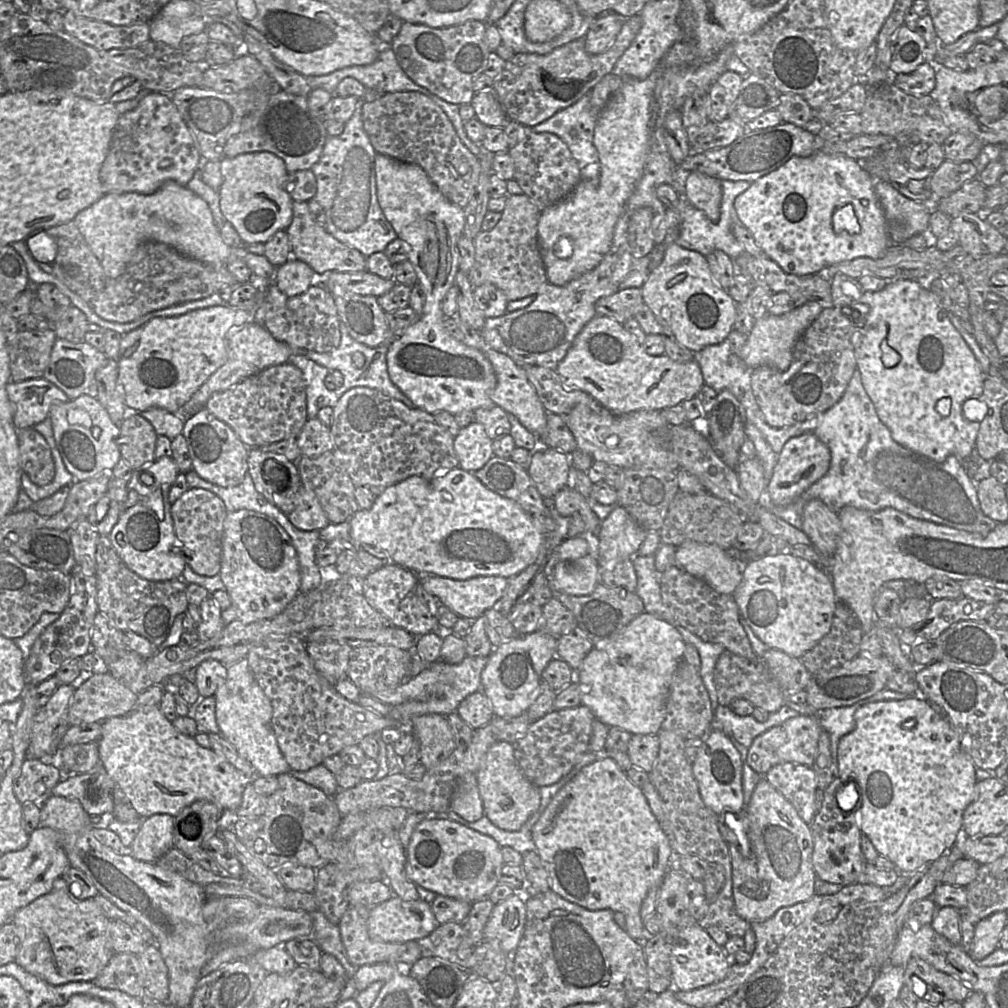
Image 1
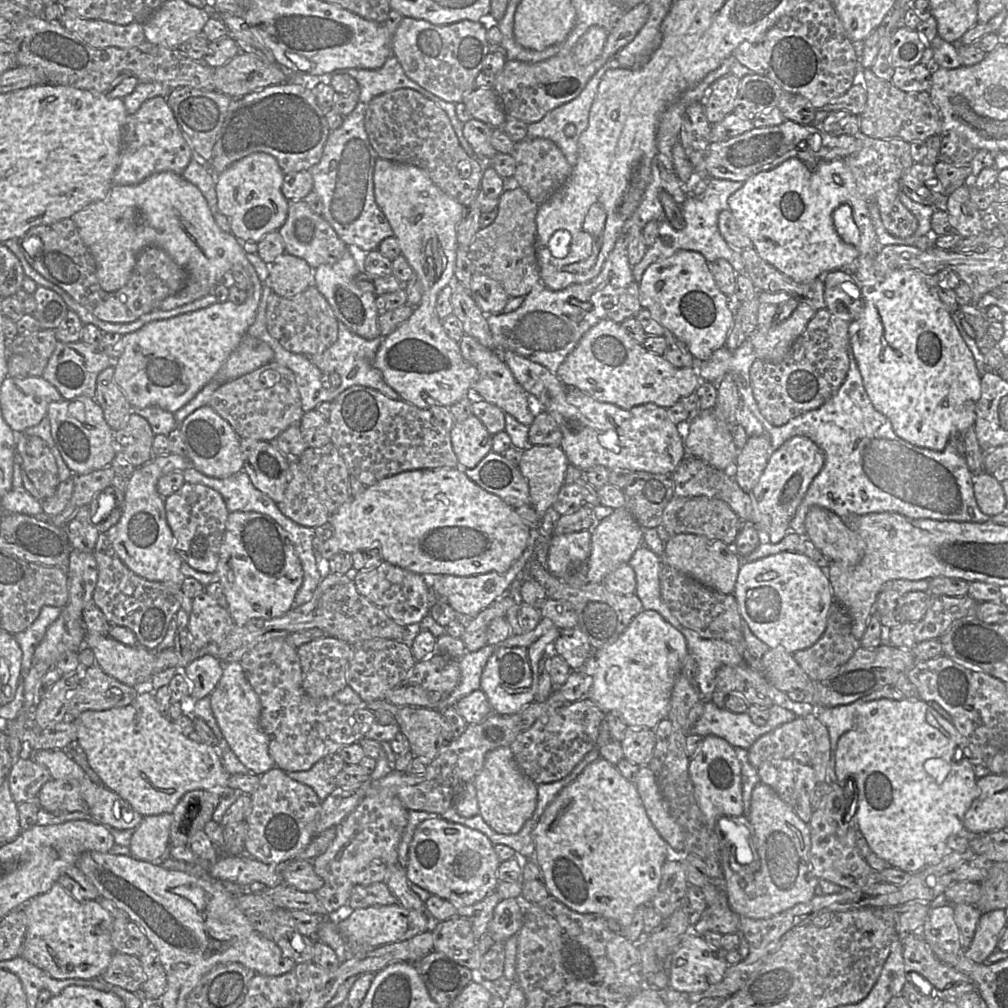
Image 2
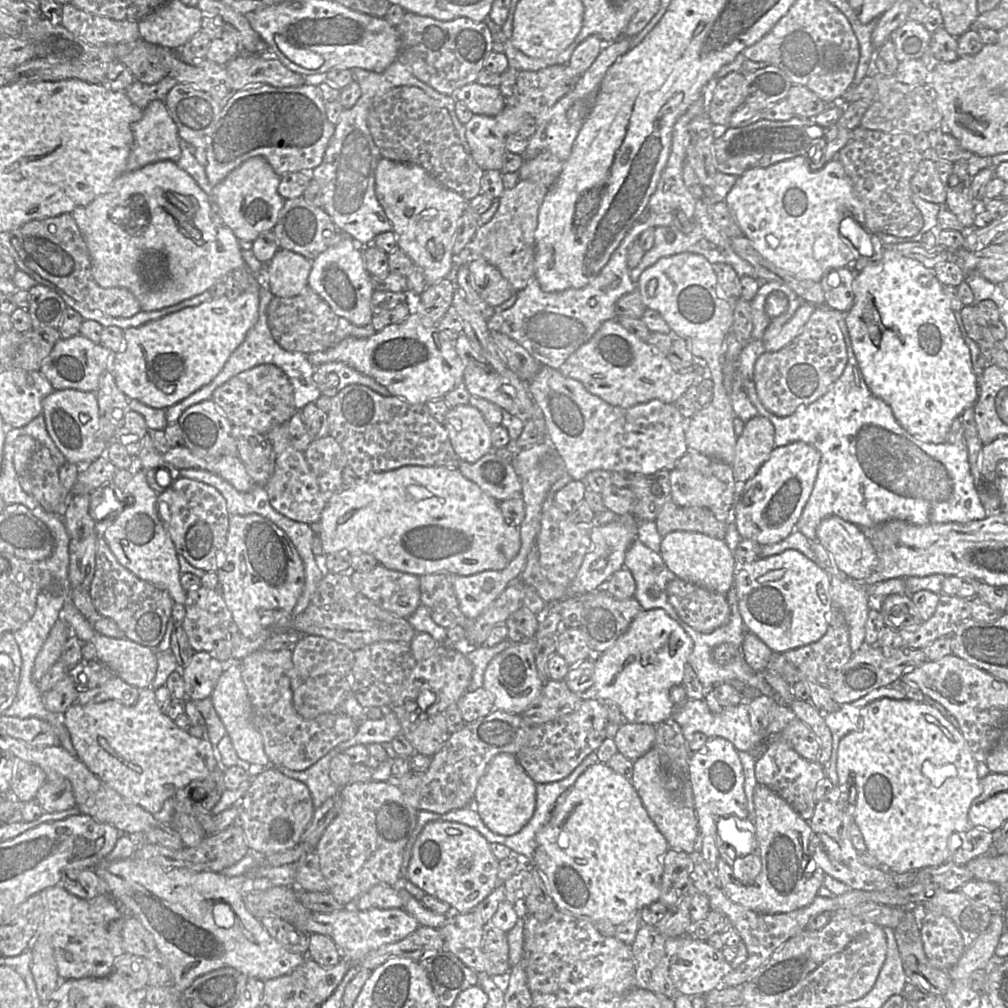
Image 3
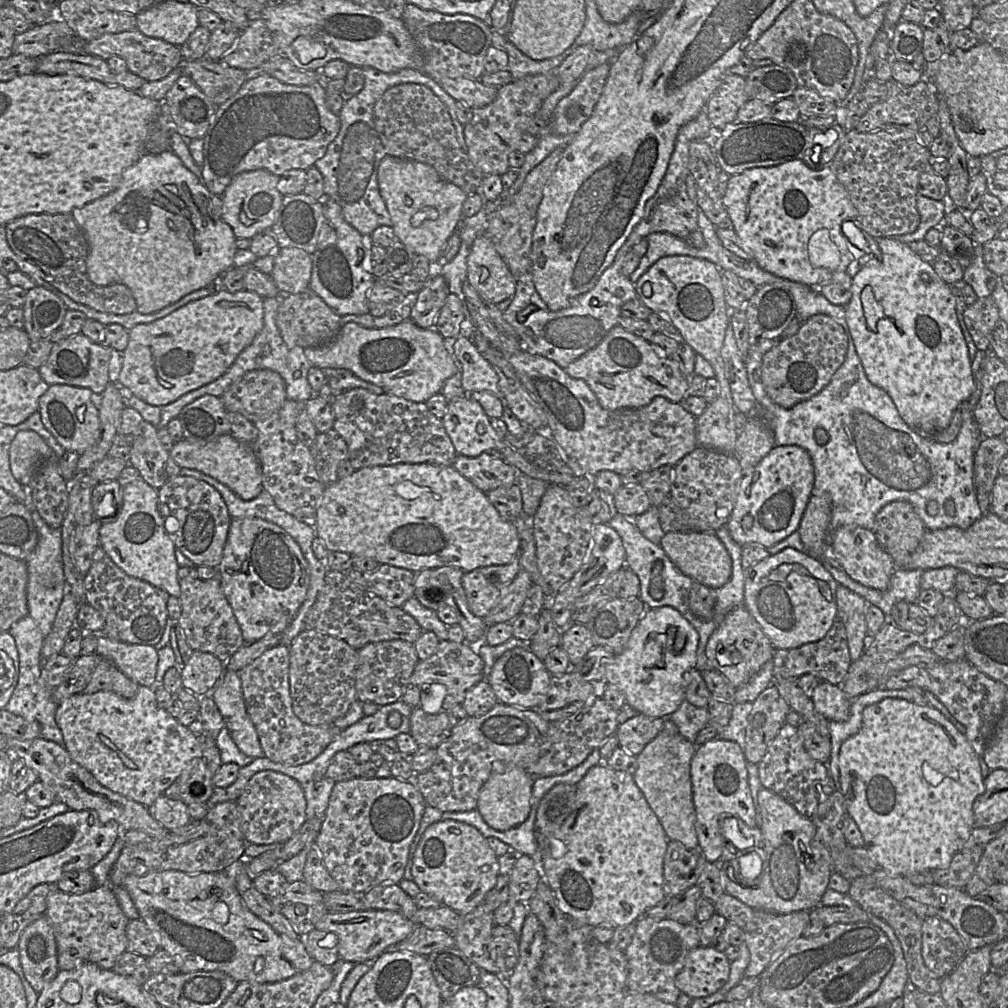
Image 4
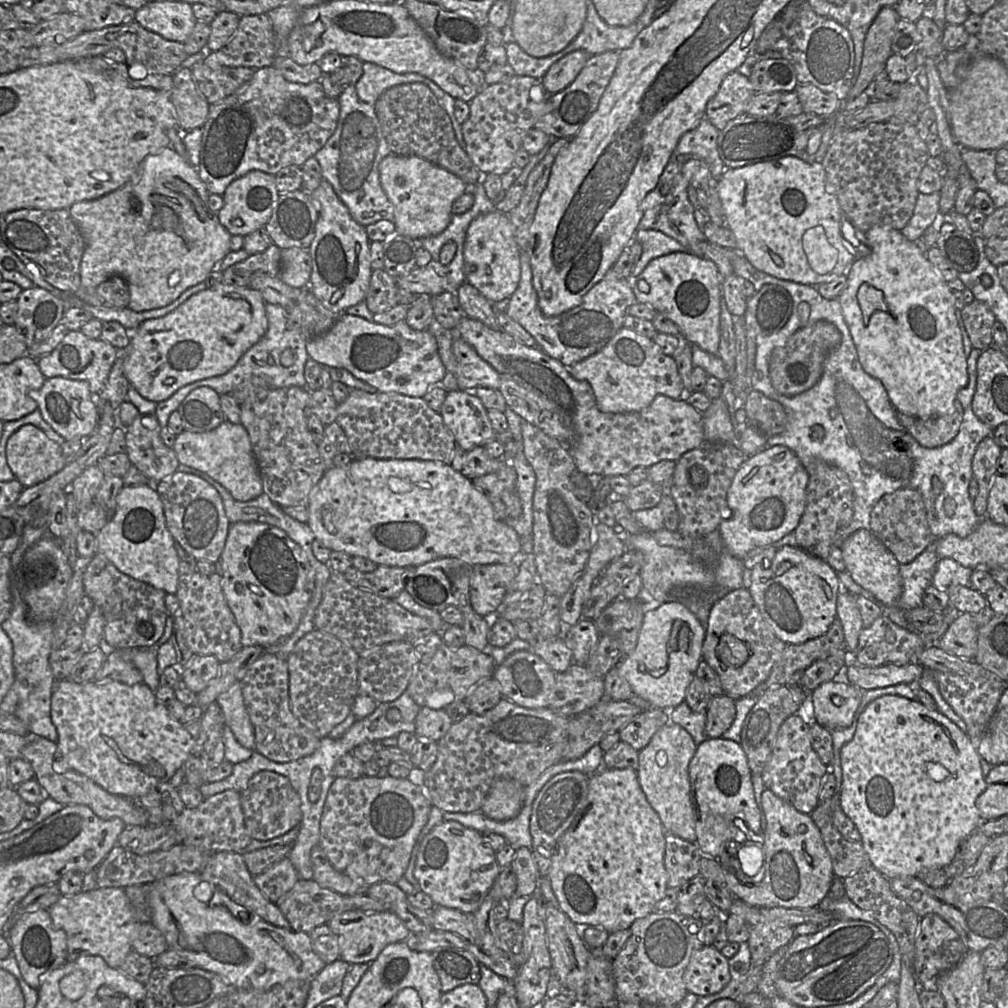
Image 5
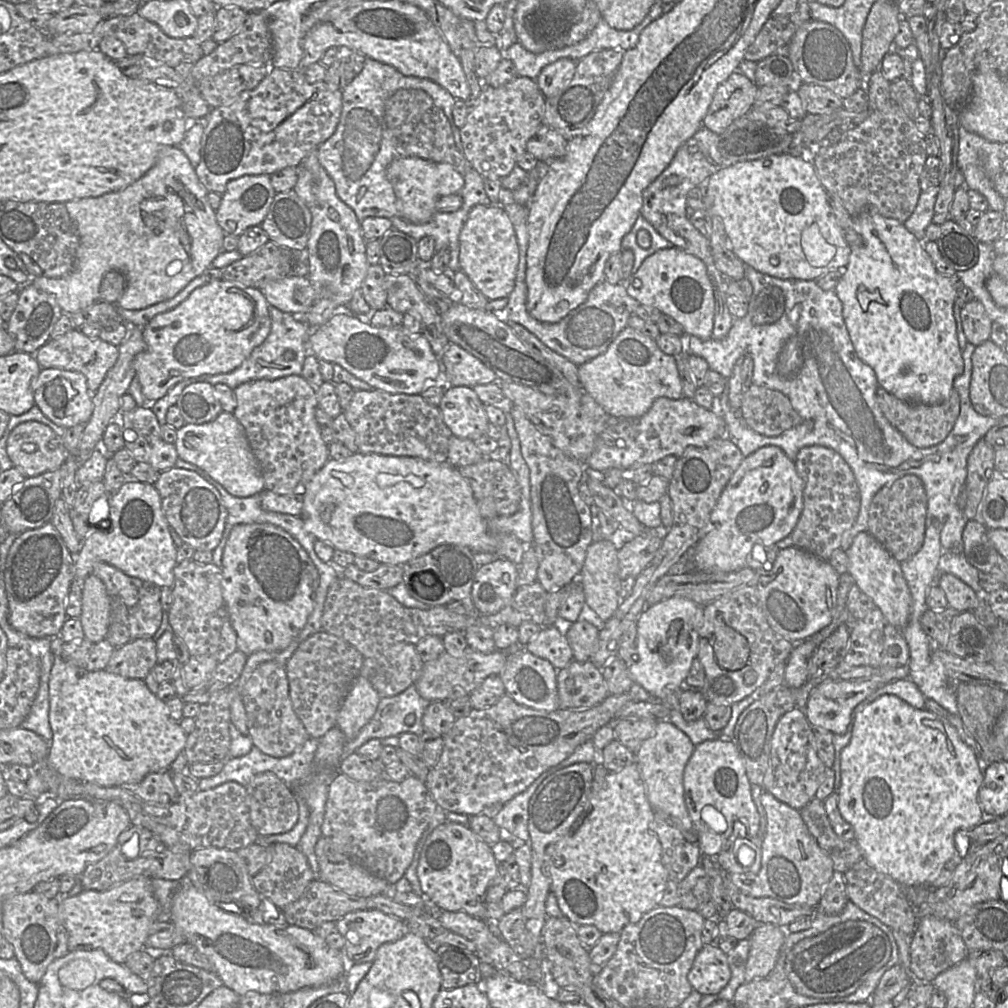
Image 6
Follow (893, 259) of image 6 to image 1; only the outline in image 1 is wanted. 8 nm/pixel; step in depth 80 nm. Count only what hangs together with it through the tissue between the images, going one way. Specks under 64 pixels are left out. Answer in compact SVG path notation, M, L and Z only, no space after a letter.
M898 280L888 283L883 290L878 292L864 291L860 301L868 306L869 311L865 318L864 325L858 327L852 337L857 369L861 375L862 385L873 402L877 415L882 423L889 429L892 438L901 446L937 463L945 461L949 455L954 455L960 460L967 460L975 448L980 422L970 421L965 418L962 413L962 404L968 399L979 399L983 393L984 380L988 373L984 373L981 370L972 350L948 319L947 312L935 294L929 289L922 287L916 280Z

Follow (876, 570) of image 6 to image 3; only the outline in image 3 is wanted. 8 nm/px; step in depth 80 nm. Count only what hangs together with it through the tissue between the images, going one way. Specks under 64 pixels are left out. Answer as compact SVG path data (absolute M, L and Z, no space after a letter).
M829 516L817 528L817 541L834 559L838 569L855 581L865 580L878 557L864 529L838 516Z

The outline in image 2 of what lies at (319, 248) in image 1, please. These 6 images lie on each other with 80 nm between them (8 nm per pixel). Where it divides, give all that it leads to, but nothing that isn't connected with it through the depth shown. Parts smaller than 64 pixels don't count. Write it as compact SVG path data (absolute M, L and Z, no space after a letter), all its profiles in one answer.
M303 200L288 201L287 218L278 233L283 239L285 252L302 258L313 269L337 262L348 250L329 223L321 215L315 214Z

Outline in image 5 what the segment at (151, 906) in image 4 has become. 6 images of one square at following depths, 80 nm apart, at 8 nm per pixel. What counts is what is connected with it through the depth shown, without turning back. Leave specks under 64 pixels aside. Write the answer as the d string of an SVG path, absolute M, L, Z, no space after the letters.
M182 872L152 883L148 890L151 922L164 935L168 948L201 968L222 977L233 989L270 990L292 980L311 980L327 965L313 951L308 933L283 929L252 915L198 872Z

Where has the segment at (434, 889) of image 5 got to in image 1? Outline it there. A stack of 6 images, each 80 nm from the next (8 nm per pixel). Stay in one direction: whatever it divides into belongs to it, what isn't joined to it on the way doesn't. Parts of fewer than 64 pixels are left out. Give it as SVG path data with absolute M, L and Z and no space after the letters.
M445 815L428 816L413 831L406 851L409 879L416 886L420 886L437 895L457 899L469 904L489 899L490 894L499 884L501 870L504 866L501 847L493 838L451 821Z

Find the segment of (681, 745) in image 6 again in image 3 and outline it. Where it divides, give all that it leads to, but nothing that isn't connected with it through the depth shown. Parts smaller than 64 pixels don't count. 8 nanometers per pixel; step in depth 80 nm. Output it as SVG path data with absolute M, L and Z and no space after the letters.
M653 747L634 762L632 785L649 817L667 840L669 847L687 854L694 852L698 836L698 820L688 778L686 781L670 781L670 777L662 767L660 755Z

